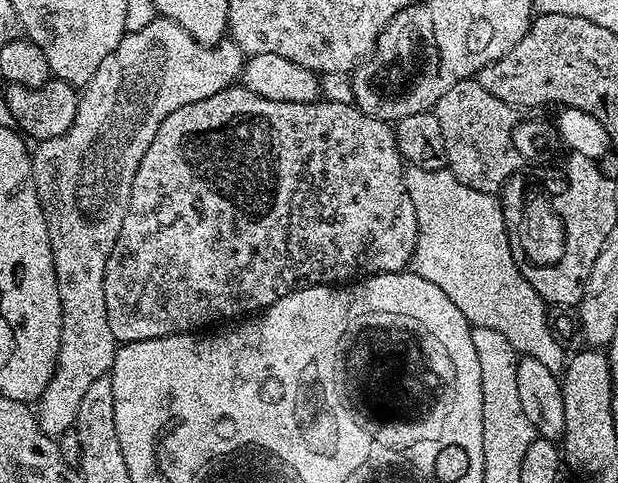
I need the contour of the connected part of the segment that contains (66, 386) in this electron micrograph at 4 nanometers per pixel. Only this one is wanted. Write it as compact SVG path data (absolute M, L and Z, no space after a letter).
M155 19L151 23L147 23L147 27L143 27L134 33L126 32L115 47L115 51L111 51L111 55L107 55L107 59L103 59L103 63L99 63L99 71L95 71L95 75L91 75L89 84L80 90L77 98L75 123L71 123L69 130L55 139L47 139L40 142L36 146L37 149L34 148L32 150L33 182L37 188L37 198L41 204L41 210L45 213L47 235L51 239L51 251L53 252L53 262L55 263L55 279L57 280L59 303L61 304L61 338L59 339L57 370L53 372L53 378L47 383L47 387L35 402L37 426L40 427L41 432L46 433L49 437L60 438L60 433L65 433L68 429L70 432L76 426L79 402L83 399L83 394L87 391L87 387L91 387L91 383L95 379L106 376L113 368L113 360L117 354L119 342L111 335L111 327L107 327L107 303L103 299L103 275L105 274L105 264L109 258L109 252L119 235L119 227L123 227L123 215L127 211L129 192L131 191L131 183L135 179L135 171L139 167L139 163L143 159L151 139L155 137L155 131L159 131L163 119L167 119L167 115L171 115L171 111L175 111L192 101L207 99L219 91L230 88L240 76L242 64L242 51L231 39L222 39L216 45L200 45L194 37L187 36L175 22Z

